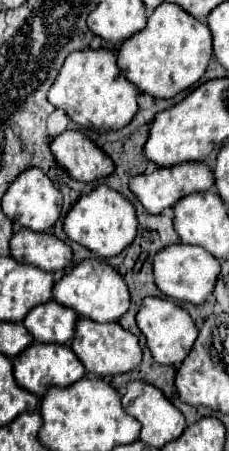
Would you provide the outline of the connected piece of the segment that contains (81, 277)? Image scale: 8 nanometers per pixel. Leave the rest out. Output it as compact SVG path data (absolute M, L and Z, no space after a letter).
M84 259L78 265L74 265L56 285L54 285L54 301L58 301L64 307L70 307L78 311L78 315L94 319L98 323L110 323L118 321L130 307L130 295L124 279L118 275L114 267L108 263L102 263L98 259Z

